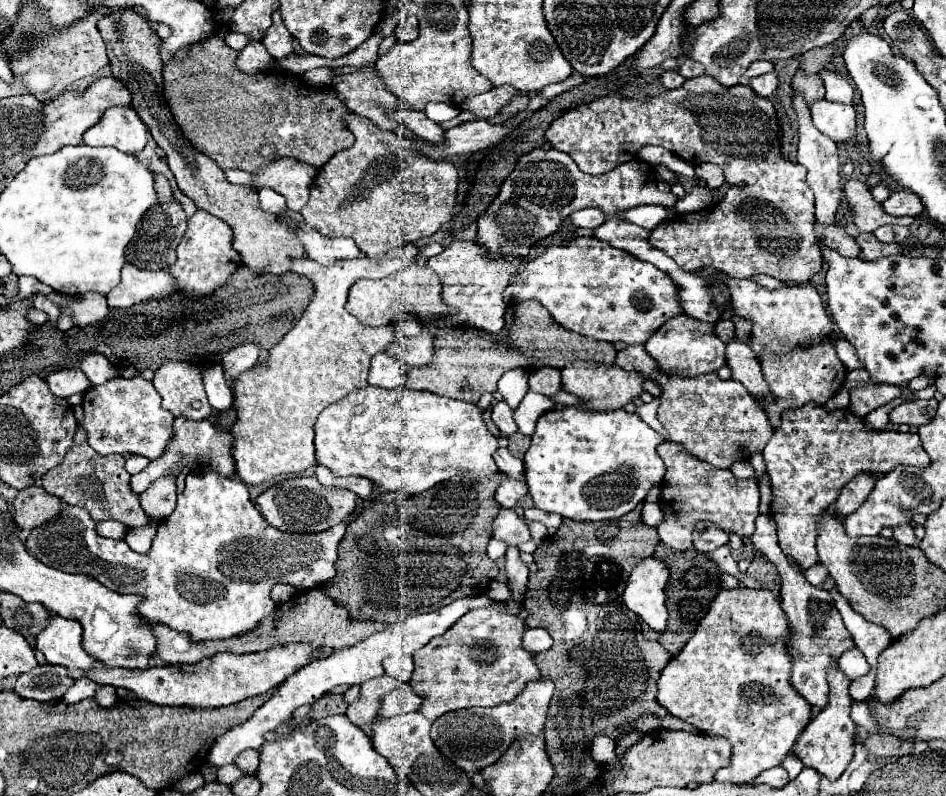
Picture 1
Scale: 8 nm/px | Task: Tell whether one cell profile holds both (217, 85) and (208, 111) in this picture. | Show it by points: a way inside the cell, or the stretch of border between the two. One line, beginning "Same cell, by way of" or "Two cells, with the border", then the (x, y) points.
Same cell, by way of (204, 94)

